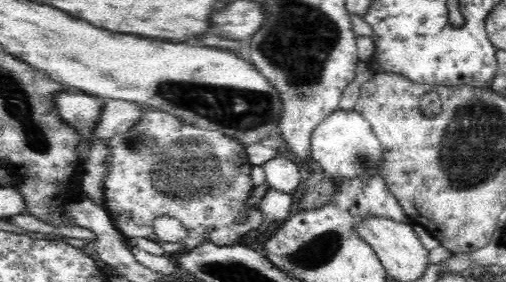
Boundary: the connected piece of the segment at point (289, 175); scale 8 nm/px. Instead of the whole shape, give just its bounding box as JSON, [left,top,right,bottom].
[262,155,303,195]

